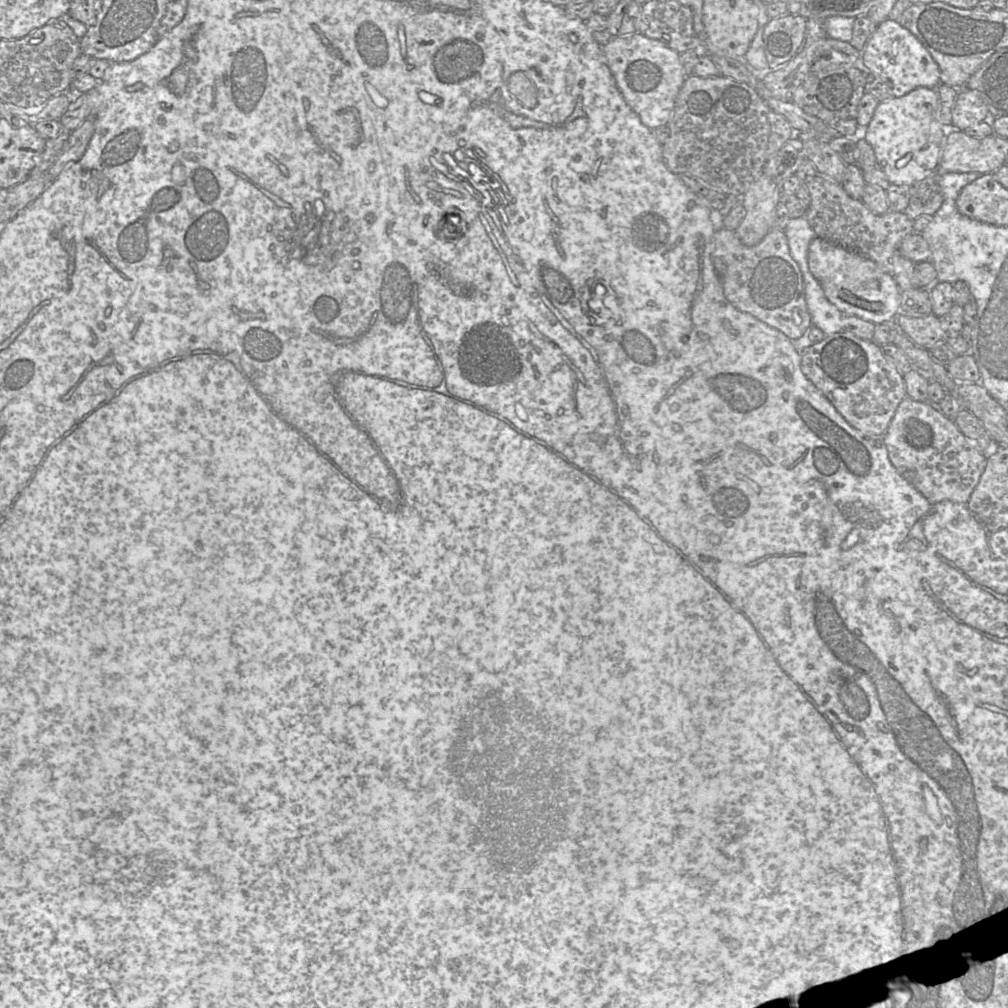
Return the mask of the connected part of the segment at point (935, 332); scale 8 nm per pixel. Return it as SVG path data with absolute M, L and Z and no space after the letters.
M933 313L921 318L898 314L896 323L911 340L927 350L946 342L947 334L942 329L939 317Z

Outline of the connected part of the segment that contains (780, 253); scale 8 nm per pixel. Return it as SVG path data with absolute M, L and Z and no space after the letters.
M773 227L754 246L744 245L735 231L717 229L712 237L711 260L727 300L739 311L775 328L796 340L812 325L807 309L804 279L799 265L791 256L783 230Z

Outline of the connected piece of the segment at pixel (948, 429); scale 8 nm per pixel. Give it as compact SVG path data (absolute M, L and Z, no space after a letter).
M908 396L905 397L899 404L895 415L884 435L884 440L888 450L889 459L898 473L931 502L952 501L960 504L967 504L973 491L978 485L987 464L987 456L985 453L980 451L968 438L964 436L953 419L945 416L936 405L930 402L915 401Z

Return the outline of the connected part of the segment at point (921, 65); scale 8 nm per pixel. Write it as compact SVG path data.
M896 20L879 23L860 52L863 64L880 82L891 89L894 97L901 97L918 87L936 89L940 82L940 70L929 51L918 38Z

